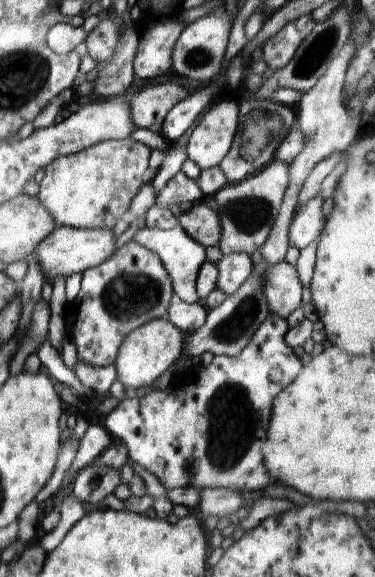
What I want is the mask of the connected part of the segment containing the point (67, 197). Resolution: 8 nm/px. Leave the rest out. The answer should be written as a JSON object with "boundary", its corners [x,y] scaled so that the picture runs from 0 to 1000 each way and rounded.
{"boundary":[[[341,237],[259,250],[200,269],[155,272],[117,295],[96,343],[133,364],[155,392],[301,397],[355,347],[355,340],[323,340],[323,315],[339,336],[365,336],[381,319],[397,267],[397,253]]]}

